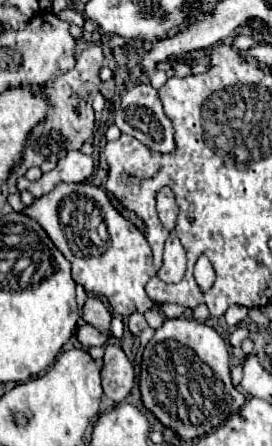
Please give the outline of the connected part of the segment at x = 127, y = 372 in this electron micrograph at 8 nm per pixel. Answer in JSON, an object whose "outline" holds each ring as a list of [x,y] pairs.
{"outline":[[[107,345],[103,361],[103,391],[111,401],[121,403],[135,385],[135,367],[119,345]]]}

